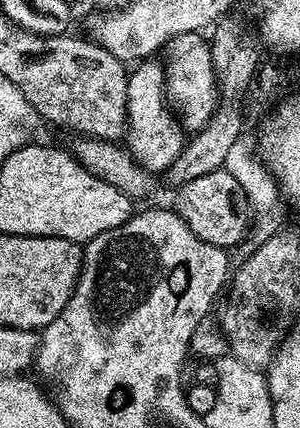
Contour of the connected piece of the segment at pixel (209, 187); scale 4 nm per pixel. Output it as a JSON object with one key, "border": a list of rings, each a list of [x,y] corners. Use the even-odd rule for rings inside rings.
{"border":[[[224,168],[208,172],[207,175],[183,184],[176,193],[177,214],[187,224],[187,228],[191,228],[195,236],[199,236],[199,240],[207,240],[207,244],[232,248],[246,239],[251,225],[249,201],[243,188],[239,188],[239,180],[235,180],[231,172]]]}

